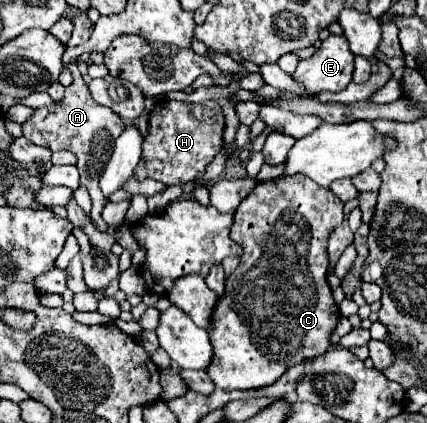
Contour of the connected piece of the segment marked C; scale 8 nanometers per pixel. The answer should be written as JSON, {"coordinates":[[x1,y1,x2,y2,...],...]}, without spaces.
{"coordinates":[[301,173,259,181,253,193,241,201,235,211,231,239,243,247,243,255,239,267,225,281,225,295,215,307,213,327,209,329,213,363,207,373,219,389,233,391,273,385,289,367,329,351,331,335,341,313,327,283,327,239,331,231,343,223,343,219,343,201,335,197,331,189,317,185]]}

